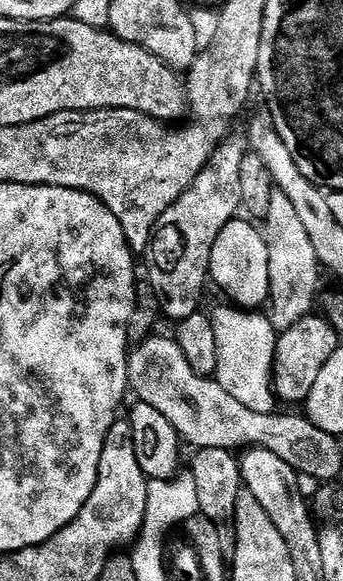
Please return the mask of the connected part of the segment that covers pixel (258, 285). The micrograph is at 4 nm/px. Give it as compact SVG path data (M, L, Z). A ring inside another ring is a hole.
M233 218L221 233L217 233L217 241L213 241L210 282L214 286L216 283L231 298L228 300L240 309L262 308L259 306L262 303L264 306L271 297L269 249L264 232L254 226L258 227L246 218Z

